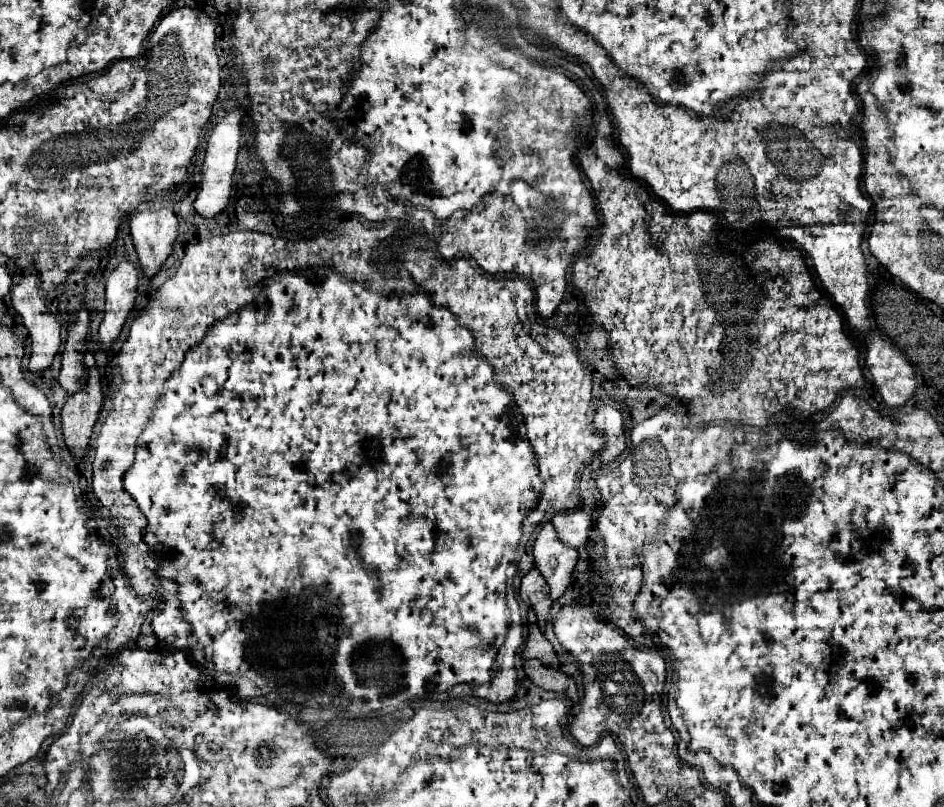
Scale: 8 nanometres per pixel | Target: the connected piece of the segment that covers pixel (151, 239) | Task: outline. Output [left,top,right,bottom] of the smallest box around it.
[130,207,178,277]

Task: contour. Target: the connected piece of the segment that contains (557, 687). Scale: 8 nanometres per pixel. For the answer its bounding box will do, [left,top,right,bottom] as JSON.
[524,659,574,693]

